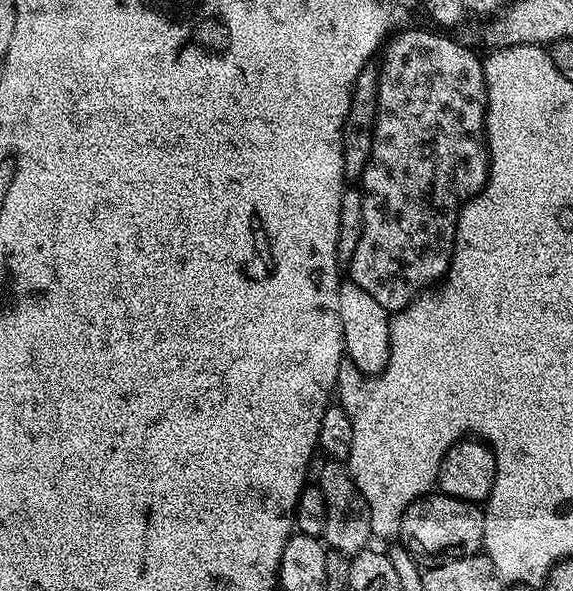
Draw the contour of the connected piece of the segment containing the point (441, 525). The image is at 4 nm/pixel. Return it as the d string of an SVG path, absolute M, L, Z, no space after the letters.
M431 493L424 495L402 514L401 538L411 552L423 551L434 557L457 557L476 555L483 550L482 542L486 536L486 517L483 508L451 495Z

